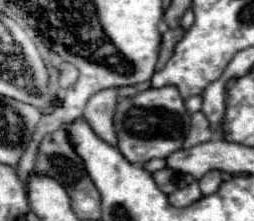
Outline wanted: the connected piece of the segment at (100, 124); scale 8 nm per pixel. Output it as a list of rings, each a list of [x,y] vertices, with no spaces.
[[[106,88],[96,92],[86,108],[84,108],[84,118],[92,126],[92,130],[108,144],[116,146],[116,134],[114,134],[114,110],[118,104],[118,90],[116,88]]]

